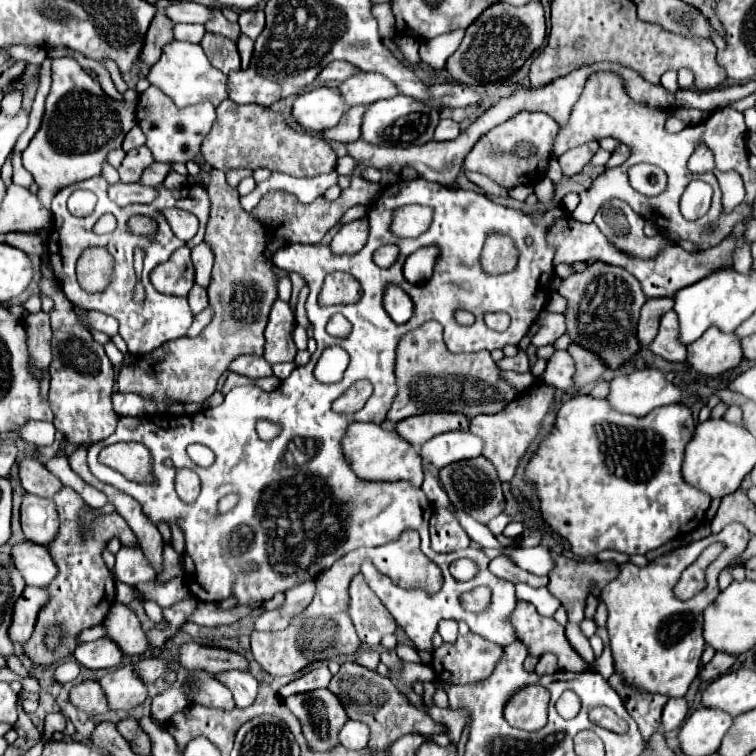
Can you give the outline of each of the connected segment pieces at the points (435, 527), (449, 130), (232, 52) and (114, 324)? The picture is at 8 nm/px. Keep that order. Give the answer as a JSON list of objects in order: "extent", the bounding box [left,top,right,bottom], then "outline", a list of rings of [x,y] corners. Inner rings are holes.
[{"extent":[430,507,470,553],"outline":[[[438,507],[430,519],[430,539],[432,549],[438,553],[452,553],[458,549],[466,549],[470,545],[470,537],[460,525],[458,517],[452,509]]]},{"extent":[434,119,460,141],"outline":[[[442,119],[434,133],[434,141],[450,141],[456,139],[458,135],[460,135],[460,125],[452,119]]]},{"extent":[200,33,240,73],"outline":[[[206,33],[206,37],[200,41],[204,53],[208,55],[210,63],[220,69],[222,73],[230,73],[240,69],[240,55],[232,41],[226,41],[224,37],[218,37],[214,33]]]},{"extent":[88,311,118,337],"outline":[[[88,311],[88,323],[90,323],[90,327],[106,333],[108,337],[114,337],[118,333],[118,321],[110,315],[104,315],[98,311]]]}]

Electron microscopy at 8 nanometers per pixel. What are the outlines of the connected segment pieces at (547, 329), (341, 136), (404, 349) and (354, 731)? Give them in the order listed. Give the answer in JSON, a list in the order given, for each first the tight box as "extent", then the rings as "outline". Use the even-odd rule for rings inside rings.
[{"extent":[532,311,566,347],"outline":[[[542,311],[538,317],[540,323],[540,331],[532,337],[532,343],[536,347],[542,345],[552,345],[560,335],[566,333],[566,325],[564,325],[564,317],[560,313],[550,313],[550,311]]]},{"extent":[324,105,366,141],"outline":[[[356,105],[352,107],[346,117],[342,117],[340,125],[334,129],[326,129],[324,137],[326,139],[336,139],[336,141],[356,141],[360,137],[360,127],[362,127],[362,117],[364,117],[366,107],[364,105]]]},{"extent":[388,320,518,421],"outline":[[[431,320],[410,331],[398,345],[396,377],[398,377],[398,397],[388,413],[388,419],[402,421],[410,415],[420,415],[428,411],[456,411],[466,413],[466,417],[476,417],[478,413],[498,413],[508,403],[502,403],[504,395],[514,401],[518,393],[508,389],[498,377],[498,365],[488,351],[454,355],[446,349],[443,327]]]},{"extent":[339,721,370,749],"outline":[[[348,721],[339,733],[339,742],[348,749],[366,746],[370,738],[369,727],[359,721]]]}]

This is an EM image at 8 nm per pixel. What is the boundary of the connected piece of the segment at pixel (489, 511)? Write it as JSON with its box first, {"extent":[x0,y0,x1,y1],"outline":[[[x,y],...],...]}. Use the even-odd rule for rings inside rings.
{"extent":[438,457,506,525],"outline":[[[474,457],[472,461],[450,463],[450,465],[440,469],[438,479],[440,479],[444,491],[448,493],[450,503],[456,509],[468,513],[478,523],[486,525],[490,519],[494,519],[496,515],[500,515],[506,509],[506,499],[502,493],[502,481],[498,479],[496,467],[486,457]]]}

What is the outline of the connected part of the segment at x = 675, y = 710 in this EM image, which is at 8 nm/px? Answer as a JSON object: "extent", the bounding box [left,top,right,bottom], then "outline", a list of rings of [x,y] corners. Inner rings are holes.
{"extent":[662,697,690,731],"outline":[[[680,697],[680,699],[670,699],[670,701],[666,703],[664,711],[662,711],[662,729],[664,729],[664,731],[674,731],[674,729],[678,729],[678,727],[684,723],[688,711],[690,711],[690,707],[688,707],[688,701],[686,701],[684,697]]]}

